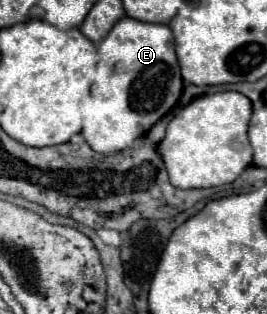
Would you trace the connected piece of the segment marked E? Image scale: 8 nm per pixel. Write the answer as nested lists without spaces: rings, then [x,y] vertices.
[[[123,17],[111,33],[99,43],[99,61],[97,61],[97,73],[95,81],[91,85],[91,97],[93,97],[93,115],[85,121],[81,135],[89,143],[89,147],[97,153],[109,155],[123,151],[133,145],[133,141],[147,133],[181,97],[183,79],[179,73],[175,47],[173,47],[173,33],[167,25],[157,23],[143,23],[135,21],[131,17]]]

